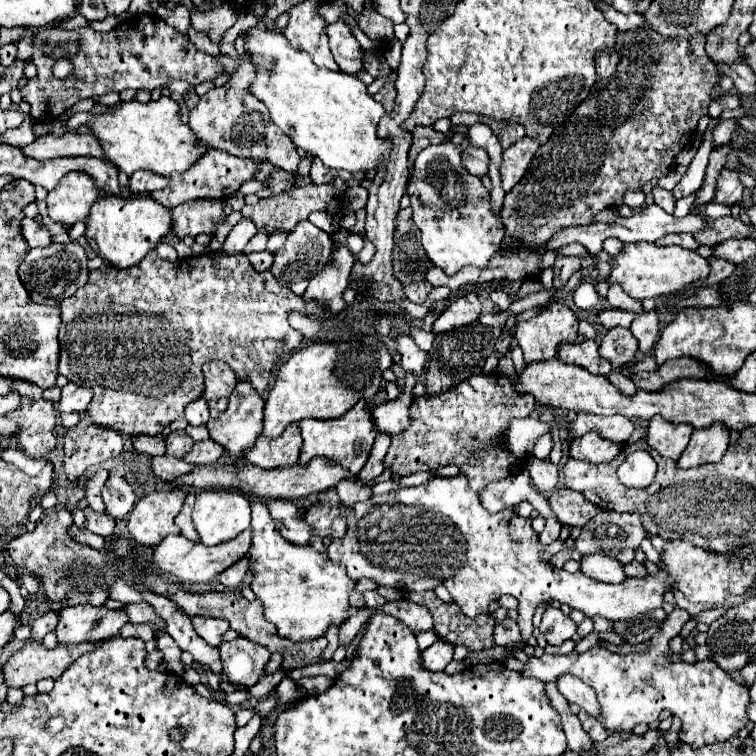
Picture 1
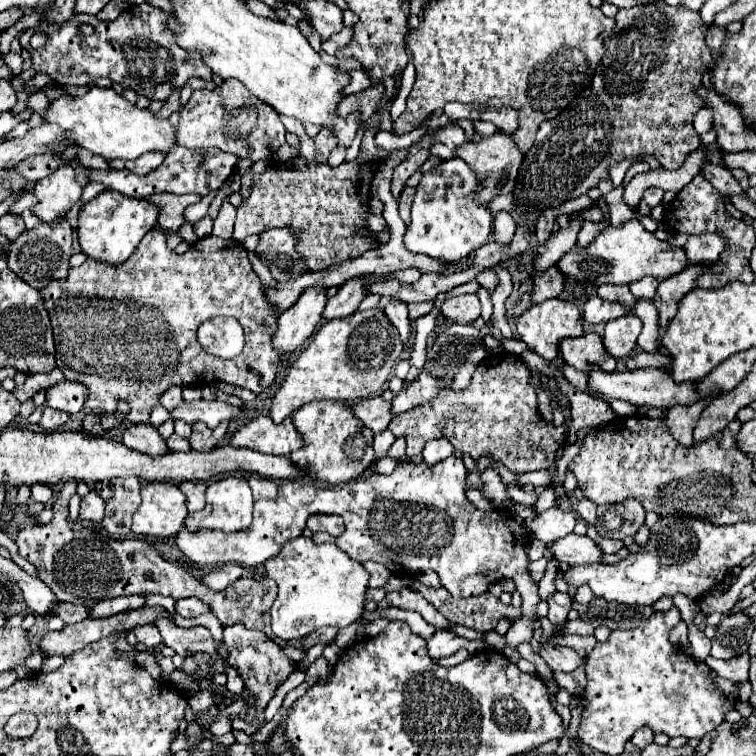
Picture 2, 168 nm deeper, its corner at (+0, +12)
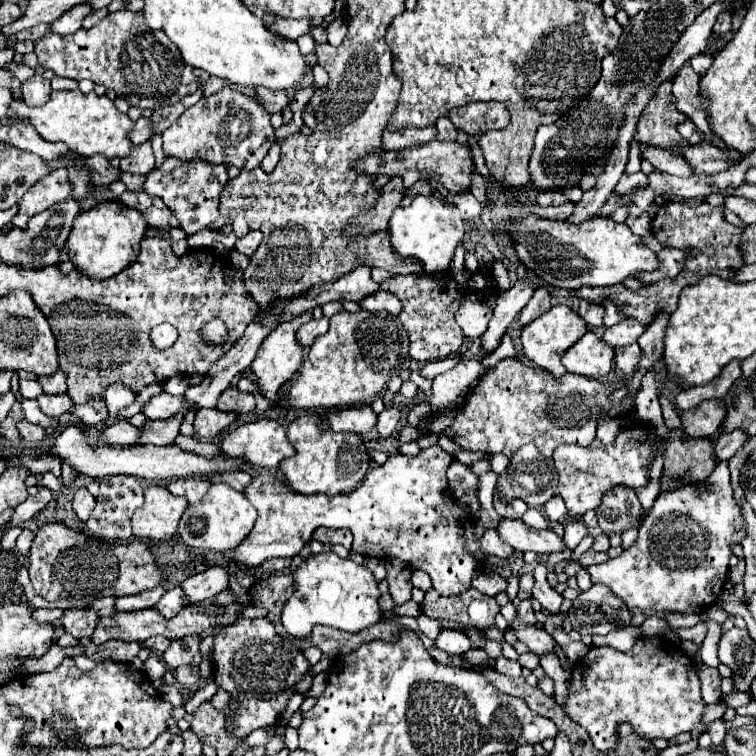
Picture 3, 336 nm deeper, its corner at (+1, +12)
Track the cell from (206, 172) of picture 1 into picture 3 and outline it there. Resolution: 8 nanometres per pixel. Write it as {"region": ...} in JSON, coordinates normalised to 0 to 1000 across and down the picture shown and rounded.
{"region":[[[221,209],[213,222],[194,230],[192,254],[200,259],[210,259],[226,280],[237,288],[237,302],[245,310],[261,310],[263,304],[274,302],[290,286],[290,254],[300,243],[300,220],[274,217],[269,212],[229,212]]]}

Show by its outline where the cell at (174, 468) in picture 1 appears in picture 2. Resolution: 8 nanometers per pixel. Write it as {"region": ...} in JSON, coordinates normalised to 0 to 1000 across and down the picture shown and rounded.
{"region":[[[180,561],[180,563],[169,563],[164,571],[164,582],[161,582],[169,593],[190,598],[196,603],[214,603],[222,598],[222,590],[217,585],[217,579],[209,574],[209,569],[198,561]]]}

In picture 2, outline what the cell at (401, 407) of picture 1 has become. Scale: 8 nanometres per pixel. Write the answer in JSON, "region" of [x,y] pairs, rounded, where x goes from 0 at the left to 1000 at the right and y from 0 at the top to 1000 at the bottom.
{"region":[[[495,524],[487,529],[476,529],[468,540],[468,550],[479,556],[481,563],[487,563],[495,574],[511,569],[513,558],[519,556],[519,534],[505,529],[505,524]]]}

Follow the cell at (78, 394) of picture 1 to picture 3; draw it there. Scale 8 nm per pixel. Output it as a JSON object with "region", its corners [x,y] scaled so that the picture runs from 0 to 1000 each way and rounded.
{"region":[[[54,521],[54,524],[49,526],[49,532],[52,532],[54,545],[62,548],[62,550],[70,550],[70,553],[91,545],[91,540],[94,540],[94,534],[97,534],[97,529],[94,529],[89,521],[78,521],[78,524]]]}

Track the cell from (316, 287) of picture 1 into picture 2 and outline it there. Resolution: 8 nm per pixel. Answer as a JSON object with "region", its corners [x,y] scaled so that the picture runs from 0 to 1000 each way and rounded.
{"region":[[[418,376],[397,389],[397,394],[368,421],[368,439],[362,442],[362,460],[376,471],[397,460],[426,426],[434,392],[431,381]]]}

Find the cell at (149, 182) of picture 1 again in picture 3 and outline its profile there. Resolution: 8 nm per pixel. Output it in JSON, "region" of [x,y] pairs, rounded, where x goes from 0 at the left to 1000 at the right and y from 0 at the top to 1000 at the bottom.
{"region":[[[189,188],[173,196],[173,201],[165,209],[160,209],[160,228],[192,233],[202,225],[202,217],[205,217],[205,206],[200,198],[200,188]]]}

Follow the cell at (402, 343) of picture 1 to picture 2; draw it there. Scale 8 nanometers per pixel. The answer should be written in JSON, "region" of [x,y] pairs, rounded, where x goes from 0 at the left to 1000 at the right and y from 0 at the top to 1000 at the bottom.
{"region":[[[516,399],[508,407],[508,415],[513,418],[513,423],[526,434],[532,452],[540,452],[545,444],[545,426],[540,421],[540,407],[534,399]]]}

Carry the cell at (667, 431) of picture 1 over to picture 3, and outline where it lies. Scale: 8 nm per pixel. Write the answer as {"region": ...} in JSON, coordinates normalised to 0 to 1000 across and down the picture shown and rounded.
{"region":[[[933,529],[925,537],[909,542],[901,548],[901,558],[903,558],[903,569],[914,577],[914,579],[940,579],[951,561],[959,556],[962,542],[956,540],[956,534],[951,534],[951,529]]]}

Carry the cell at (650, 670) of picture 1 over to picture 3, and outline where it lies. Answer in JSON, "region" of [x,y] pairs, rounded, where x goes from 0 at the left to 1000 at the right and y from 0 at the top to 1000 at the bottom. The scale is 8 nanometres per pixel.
{"region":[[[845,844],[832,862],[816,862],[803,854],[795,857],[782,854],[779,862],[766,876],[758,878],[755,902],[750,907],[750,926],[745,931],[745,942],[779,968],[787,989],[792,989],[795,995],[813,989],[816,960],[824,955],[835,958],[837,968],[851,974],[853,979],[866,979],[866,976],[888,979],[896,976],[901,968],[911,968],[914,963],[922,963],[927,968],[930,937],[933,929],[927,923],[925,894],[917,873],[906,868],[901,857],[888,854],[885,849],[872,844]]]}

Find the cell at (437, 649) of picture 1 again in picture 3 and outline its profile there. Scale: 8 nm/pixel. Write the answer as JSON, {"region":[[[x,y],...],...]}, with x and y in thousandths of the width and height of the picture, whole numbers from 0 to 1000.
{"region":[[[586,833],[575,847],[575,854],[591,865],[615,865],[623,857],[620,844],[607,833]]]}

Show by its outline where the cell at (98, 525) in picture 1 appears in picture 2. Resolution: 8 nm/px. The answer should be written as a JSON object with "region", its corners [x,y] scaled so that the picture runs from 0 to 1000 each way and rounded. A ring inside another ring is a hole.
{"region":[[[119,651],[114,659],[108,659],[106,685],[122,688],[122,690],[135,690],[135,685],[138,685],[138,661],[135,661],[132,653]],[[130,672],[132,672],[132,680],[130,680]]]}

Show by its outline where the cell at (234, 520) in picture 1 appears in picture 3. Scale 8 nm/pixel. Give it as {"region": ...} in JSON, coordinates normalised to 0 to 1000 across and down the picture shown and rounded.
{"region":[[[290,638],[276,643],[276,651],[269,656],[269,661],[247,669],[247,675],[239,683],[234,704],[239,714],[253,725],[303,730],[306,725],[313,725],[324,714],[324,709],[329,709],[337,685],[340,677],[332,669],[332,664],[319,651],[308,648],[303,640]]]}

